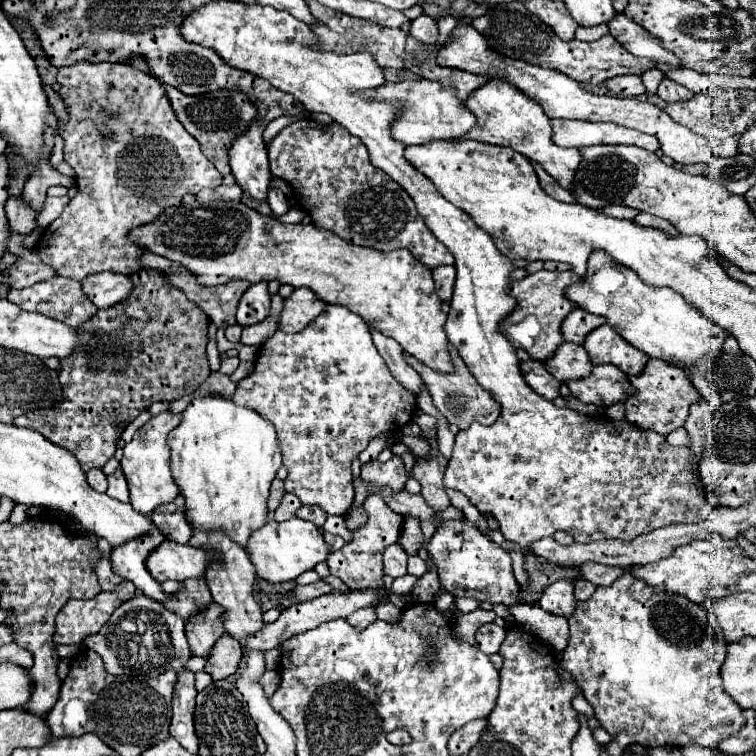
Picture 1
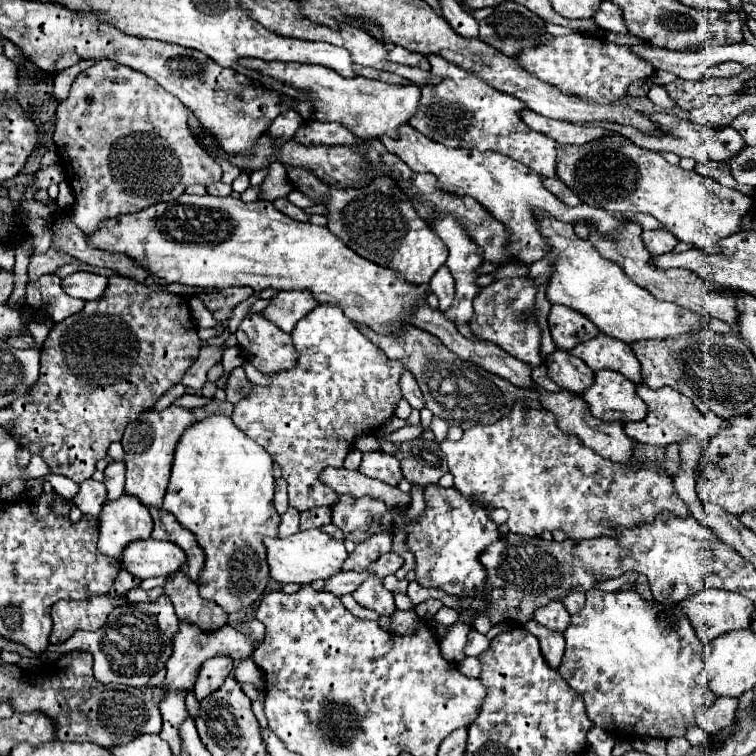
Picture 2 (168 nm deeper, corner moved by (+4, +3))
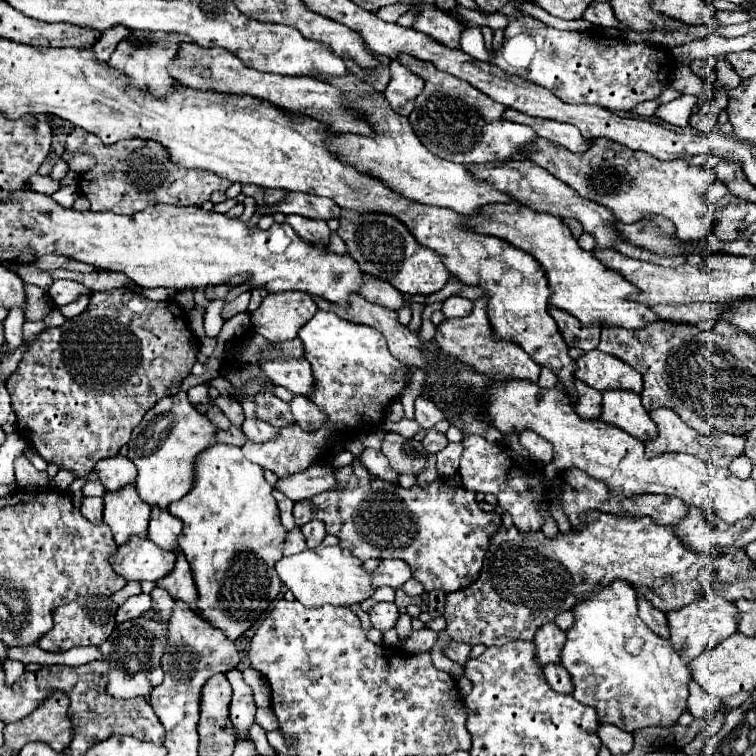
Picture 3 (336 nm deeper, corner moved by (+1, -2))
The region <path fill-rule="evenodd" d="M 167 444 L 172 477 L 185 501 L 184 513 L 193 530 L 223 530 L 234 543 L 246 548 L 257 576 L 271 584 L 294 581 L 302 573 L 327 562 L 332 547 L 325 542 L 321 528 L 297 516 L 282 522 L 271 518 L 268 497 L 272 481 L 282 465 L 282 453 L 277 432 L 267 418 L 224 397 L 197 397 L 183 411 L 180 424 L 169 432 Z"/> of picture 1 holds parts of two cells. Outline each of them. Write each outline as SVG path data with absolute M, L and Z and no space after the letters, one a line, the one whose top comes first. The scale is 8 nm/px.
M217 395L197 397L183 411L180 424L167 436L170 469L185 501L184 513L193 530L223 530L246 548L249 536L269 522L268 497L282 465L272 424L252 409Z
M295 516L278 522L269 517L269 522L249 536L246 552L258 577L271 584L279 584L294 581L302 573L314 570L318 564L327 562L332 547L325 542L322 529L310 521L303 521Z

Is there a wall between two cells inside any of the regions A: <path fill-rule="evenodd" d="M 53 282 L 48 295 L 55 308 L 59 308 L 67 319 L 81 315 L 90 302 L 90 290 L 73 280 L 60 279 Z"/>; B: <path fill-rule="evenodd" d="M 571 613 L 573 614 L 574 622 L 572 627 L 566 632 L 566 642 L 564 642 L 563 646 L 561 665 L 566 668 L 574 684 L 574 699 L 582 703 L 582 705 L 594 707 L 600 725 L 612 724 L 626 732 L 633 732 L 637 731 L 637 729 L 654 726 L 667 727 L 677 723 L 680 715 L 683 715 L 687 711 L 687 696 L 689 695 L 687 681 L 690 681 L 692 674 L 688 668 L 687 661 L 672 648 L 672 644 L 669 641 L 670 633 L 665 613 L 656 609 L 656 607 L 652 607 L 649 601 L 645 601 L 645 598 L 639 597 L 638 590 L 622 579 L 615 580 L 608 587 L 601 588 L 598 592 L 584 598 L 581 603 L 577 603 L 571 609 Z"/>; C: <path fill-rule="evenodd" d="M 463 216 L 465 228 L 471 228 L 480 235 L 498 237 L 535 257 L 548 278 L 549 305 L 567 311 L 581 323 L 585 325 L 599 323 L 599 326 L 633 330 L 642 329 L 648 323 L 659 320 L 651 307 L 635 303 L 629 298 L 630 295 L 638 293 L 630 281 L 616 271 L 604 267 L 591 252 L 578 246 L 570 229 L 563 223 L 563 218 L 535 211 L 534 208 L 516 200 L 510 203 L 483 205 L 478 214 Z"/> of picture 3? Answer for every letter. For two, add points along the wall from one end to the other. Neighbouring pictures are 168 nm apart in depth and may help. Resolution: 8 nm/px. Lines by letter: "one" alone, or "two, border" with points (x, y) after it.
A: two, border (89, 293), (80, 294), (72, 302), (59, 308)
B: two, border (638, 596), (636, 611), (639, 618), (655, 634), (668, 639)
C: one

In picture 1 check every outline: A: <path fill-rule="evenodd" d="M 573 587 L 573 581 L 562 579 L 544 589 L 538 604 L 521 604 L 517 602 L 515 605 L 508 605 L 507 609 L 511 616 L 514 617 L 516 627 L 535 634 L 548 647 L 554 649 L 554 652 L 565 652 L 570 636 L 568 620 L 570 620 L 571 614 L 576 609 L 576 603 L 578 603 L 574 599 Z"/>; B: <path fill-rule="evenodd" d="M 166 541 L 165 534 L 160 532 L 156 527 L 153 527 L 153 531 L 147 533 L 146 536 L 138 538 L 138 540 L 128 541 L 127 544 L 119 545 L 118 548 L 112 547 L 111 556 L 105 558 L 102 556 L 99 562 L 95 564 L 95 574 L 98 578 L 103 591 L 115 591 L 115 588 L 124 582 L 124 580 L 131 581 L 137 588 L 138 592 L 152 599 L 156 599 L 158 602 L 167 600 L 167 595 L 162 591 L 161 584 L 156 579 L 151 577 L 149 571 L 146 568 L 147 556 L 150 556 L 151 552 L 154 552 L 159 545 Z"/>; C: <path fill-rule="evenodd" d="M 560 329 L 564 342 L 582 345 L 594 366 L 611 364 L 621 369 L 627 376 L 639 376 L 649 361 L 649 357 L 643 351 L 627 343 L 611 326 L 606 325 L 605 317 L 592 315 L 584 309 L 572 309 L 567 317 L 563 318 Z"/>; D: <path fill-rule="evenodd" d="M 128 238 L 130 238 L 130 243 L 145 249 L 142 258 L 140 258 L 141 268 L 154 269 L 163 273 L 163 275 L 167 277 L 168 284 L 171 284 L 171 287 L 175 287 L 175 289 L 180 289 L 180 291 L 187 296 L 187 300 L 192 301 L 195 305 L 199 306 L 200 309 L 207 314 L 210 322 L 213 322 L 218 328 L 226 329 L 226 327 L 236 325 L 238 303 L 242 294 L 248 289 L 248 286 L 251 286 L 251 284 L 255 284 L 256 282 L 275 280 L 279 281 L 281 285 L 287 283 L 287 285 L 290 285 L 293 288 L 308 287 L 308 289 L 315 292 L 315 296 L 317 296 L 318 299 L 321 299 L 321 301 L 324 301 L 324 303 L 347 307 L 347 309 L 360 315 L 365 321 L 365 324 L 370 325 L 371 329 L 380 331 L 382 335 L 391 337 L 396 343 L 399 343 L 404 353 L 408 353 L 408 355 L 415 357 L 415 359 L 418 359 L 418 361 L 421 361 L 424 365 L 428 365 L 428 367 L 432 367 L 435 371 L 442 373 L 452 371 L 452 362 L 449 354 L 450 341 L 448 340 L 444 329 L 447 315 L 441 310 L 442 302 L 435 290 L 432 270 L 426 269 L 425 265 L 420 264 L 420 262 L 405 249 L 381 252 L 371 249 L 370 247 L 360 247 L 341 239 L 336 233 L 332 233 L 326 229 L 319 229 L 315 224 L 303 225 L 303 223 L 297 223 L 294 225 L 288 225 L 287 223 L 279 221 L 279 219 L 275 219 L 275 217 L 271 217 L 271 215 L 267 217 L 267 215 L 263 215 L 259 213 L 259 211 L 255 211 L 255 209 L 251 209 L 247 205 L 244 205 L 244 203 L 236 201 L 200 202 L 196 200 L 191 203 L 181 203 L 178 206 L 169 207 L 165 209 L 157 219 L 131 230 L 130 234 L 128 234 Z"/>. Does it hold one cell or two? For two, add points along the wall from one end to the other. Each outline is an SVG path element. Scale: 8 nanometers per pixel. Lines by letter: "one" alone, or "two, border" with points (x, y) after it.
A: two, border (538, 603), (547, 612), (560, 615), (567, 620)
B: two, border (108, 558), (111, 570), (124, 579)
C: two, border (605, 324), (603, 323), (595, 328), (584, 339), (582, 344)
D: two, border (145, 252), (178, 262), (203, 285), (224, 284), (233, 279), (252, 283)

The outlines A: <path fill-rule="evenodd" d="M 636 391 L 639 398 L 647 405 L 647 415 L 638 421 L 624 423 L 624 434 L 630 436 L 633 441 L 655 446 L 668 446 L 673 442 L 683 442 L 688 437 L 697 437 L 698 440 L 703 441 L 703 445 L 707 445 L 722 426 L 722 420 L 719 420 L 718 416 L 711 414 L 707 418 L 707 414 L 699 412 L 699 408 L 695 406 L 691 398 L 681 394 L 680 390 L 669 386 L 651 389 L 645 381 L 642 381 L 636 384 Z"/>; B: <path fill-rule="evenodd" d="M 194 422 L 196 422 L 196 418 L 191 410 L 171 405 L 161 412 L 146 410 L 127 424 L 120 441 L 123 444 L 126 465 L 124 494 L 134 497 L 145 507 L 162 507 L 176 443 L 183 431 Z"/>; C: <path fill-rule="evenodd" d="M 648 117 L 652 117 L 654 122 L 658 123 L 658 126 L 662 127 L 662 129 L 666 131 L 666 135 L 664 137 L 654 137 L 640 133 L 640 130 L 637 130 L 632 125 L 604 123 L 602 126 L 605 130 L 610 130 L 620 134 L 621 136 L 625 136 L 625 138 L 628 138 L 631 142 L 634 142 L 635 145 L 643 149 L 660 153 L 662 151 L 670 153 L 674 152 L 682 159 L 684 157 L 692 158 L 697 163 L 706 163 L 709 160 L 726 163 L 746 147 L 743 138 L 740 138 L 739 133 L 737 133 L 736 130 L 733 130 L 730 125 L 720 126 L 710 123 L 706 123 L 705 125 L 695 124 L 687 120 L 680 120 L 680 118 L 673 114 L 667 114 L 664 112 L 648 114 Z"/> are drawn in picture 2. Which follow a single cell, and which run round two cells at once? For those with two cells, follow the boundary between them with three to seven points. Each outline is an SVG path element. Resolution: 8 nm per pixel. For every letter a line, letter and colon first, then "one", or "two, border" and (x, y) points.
A: one
B: one
C: one

